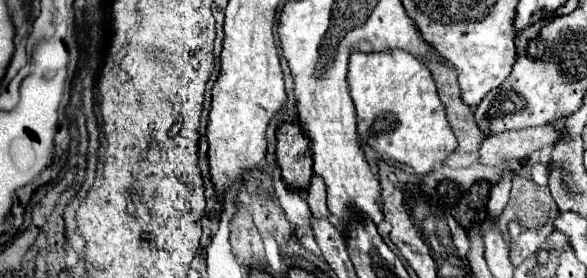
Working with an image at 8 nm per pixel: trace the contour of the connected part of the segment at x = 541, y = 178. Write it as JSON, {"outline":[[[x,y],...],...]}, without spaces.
{"outline":[[[537,163],[537,165],[533,165],[533,169],[531,169],[531,179],[533,179],[537,185],[547,185],[547,173],[549,173],[549,167],[543,165],[543,163]]]}

